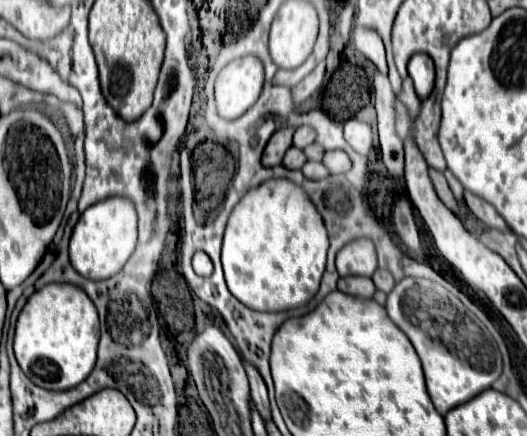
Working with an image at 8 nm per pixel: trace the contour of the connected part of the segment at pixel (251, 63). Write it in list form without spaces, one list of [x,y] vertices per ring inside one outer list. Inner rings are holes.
[[[255,56],[229,62],[215,80],[217,112],[225,120],[245,114],[259,98],[263,88],[263,64]]]

